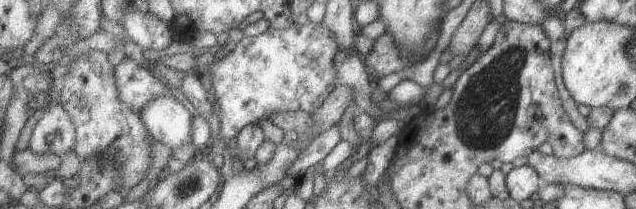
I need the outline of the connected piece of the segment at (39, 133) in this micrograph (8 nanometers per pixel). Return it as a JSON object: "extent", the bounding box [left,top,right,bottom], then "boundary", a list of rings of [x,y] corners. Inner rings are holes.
{"extent":[26,102,76,154],"boundary":[[[52,102],[46,108],[32,131],[31,140],[26,146],[36,154],[64,154],[76,147],[76,124],[64,110],[61,102]]]}

